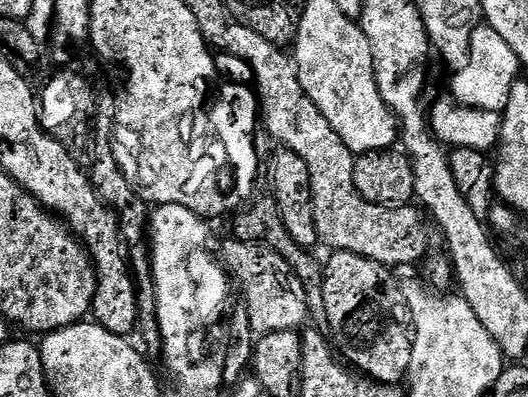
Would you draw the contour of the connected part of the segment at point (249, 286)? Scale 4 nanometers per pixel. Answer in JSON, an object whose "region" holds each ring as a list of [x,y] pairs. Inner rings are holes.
{"region":[[[232,237],[227,241],[222,260],[243,287],[243,301],[248,307],[254,336],[298,330],[311,310],[311,304],[301,279],[290,269],[287,261],[260,242],[241,242]]]}

